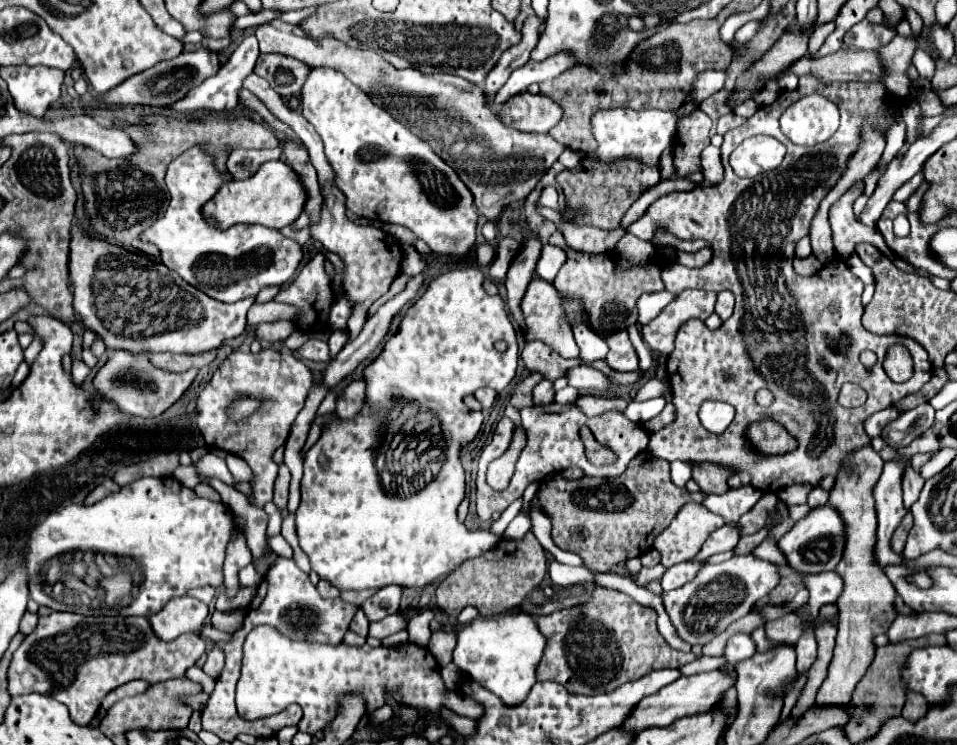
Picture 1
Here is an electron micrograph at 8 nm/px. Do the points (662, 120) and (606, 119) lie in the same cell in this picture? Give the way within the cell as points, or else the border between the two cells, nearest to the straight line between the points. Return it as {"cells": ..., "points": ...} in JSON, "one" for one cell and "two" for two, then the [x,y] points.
{"cells":"one","points":[[634,124]]}

